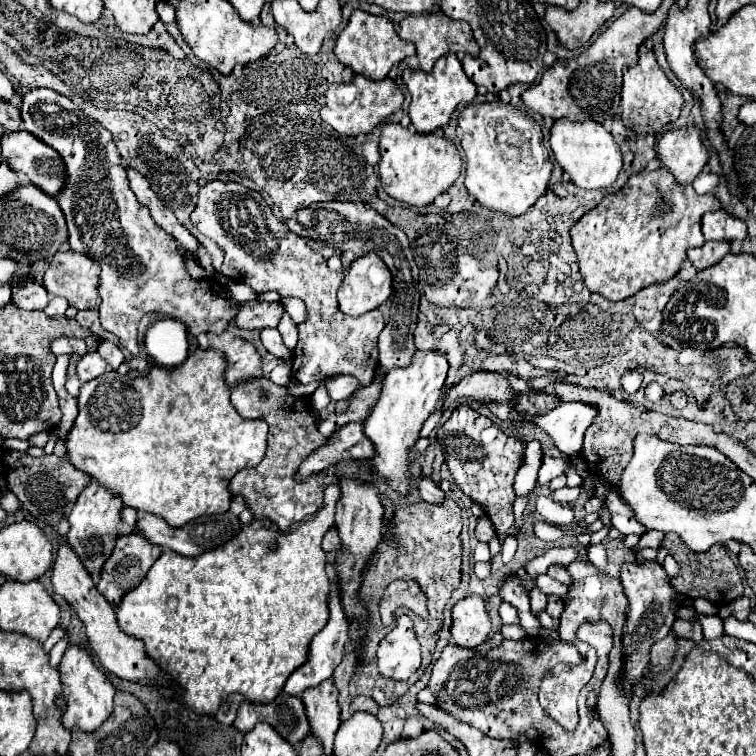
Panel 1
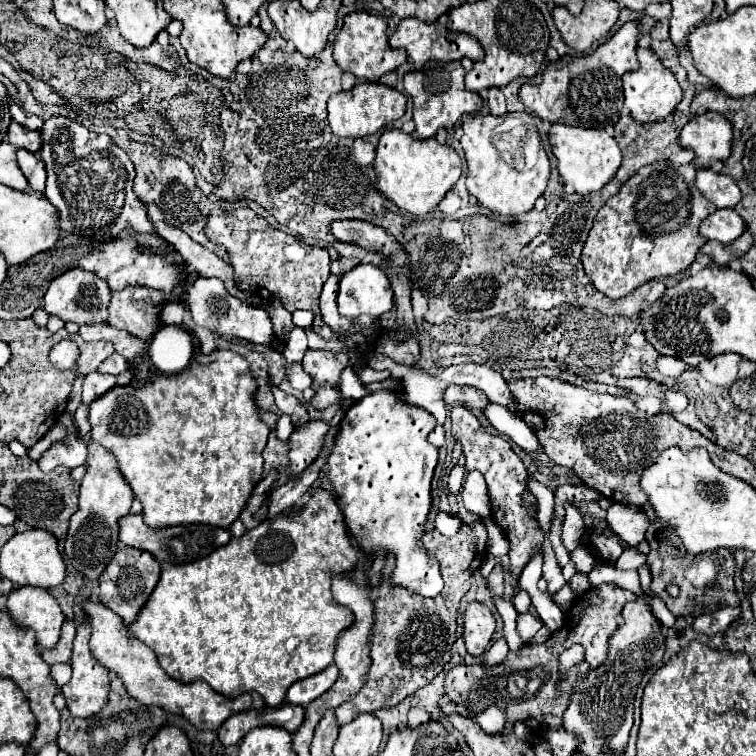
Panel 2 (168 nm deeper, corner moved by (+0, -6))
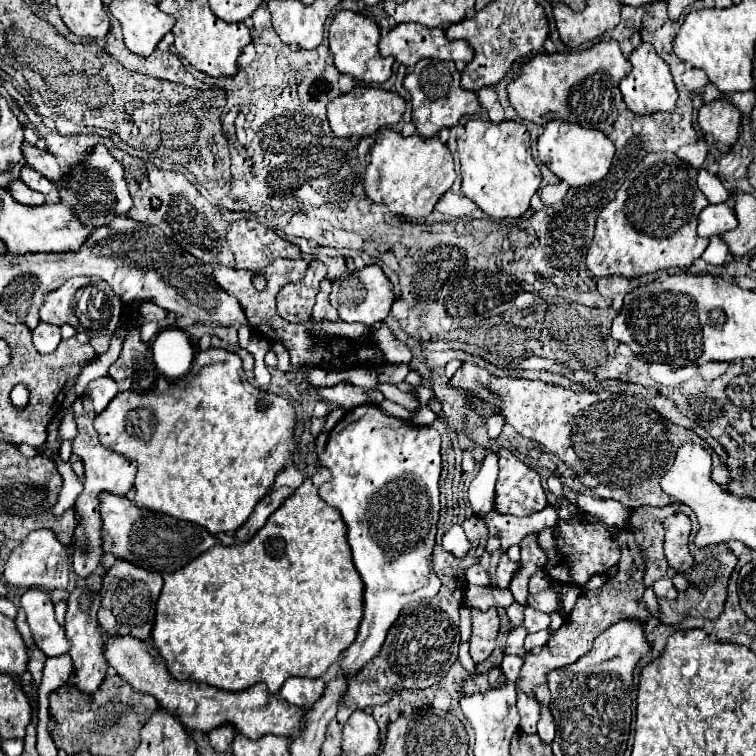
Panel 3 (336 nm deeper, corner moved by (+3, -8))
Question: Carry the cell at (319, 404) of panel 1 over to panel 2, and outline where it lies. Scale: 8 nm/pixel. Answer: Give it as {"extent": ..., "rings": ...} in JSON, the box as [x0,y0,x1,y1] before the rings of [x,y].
{"extent":[339,367,369,401],"rings":[[[345,367],[345,371],[341,373],[339,385],[341,385],[341,395],[343,397],[353,397],[355,401],[361,399],[361,397],[365,397],[369,393],[353,367]]]}

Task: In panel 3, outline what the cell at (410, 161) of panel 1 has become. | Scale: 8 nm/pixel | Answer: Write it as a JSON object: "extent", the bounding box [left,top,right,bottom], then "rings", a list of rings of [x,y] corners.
{"extent":[364,129,456,217],"rings":[[[392,129],[378,133],[370,151],[370,163],[364,177],[364,189],[370,199],[384,203],[392,213],[406,217],[426,217],[438,199],[452,187],[456,179],[450,149],[438,139],[422,139],[418,135],[404,137]]]}

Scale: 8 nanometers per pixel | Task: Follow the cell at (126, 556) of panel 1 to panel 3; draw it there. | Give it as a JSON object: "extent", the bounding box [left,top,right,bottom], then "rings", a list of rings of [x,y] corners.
{"extent":[98,559,162,639],"rings":[[[116,559],[116,563],[106,571],[104,585],[100,591],[100,611],[98,621],[108,635],[132,635],[138,639],[148,639],[154,615],[156,615],[156,599],[162,589],[160,573],[150,573],[142,567],[132,565],[130,561]]]}

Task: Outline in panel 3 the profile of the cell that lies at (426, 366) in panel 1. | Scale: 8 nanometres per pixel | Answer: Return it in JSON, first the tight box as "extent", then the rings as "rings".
{"extent":[318,403,440,675],"rings":[[[364,403],[344,413],[328,435],[328,445],[318,457],[320,467],[332,471],[330,481],[320,487],[320,497],[340,511],[348,527],[348,543],[356,571],[364,581],[364,615],[356,641],[346,649],[340,669],[344,675],[360,671],[374,655],[378,655],[386,631],[400,615],[400,609],[412,601],[434,599],[440,591],[440,579],[430,579],[432,547],[438,523],[438,477],[440,477],[440,433],[434,427],[410,425],[402,419],[388,417],[378,405]]]}

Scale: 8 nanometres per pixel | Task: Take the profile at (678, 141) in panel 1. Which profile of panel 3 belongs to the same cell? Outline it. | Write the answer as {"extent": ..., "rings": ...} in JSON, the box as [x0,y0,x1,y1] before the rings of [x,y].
{"extent":[698,101,740,147],"rings":[[[724,101],[702,105],[698,111],[698,127],[704,135],[712,135],[716,145],[732,147],[740,131],[740,111]]]}

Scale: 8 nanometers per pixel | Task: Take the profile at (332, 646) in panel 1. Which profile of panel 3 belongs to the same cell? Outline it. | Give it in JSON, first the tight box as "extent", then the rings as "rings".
{"extent":[280,677,326,707],"rings":[[[290,677],[290,679],[282,685],[280,695],[282,695],[290,705],[310,707],[310,705],[314,705],[314,703],[322,697],[324,687],[326,687],[326,681],[324,681],[322,677],[318,677],[318,679]]]}

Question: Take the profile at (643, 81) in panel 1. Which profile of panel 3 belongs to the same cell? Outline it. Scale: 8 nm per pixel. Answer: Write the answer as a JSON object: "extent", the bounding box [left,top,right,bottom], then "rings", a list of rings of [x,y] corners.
{"extent":[620,43,678,117],"rings":[[[642,43],[638,49],[632,51],[628,61],[632,63],[632,71],[620,81],[620,91],[626,107],[638,117],[648,113],[658,113],[658,111],[674,111],[678,93],[676,93],[668,63],[656,55],[654,47],[650,47],[650,43]]]}

